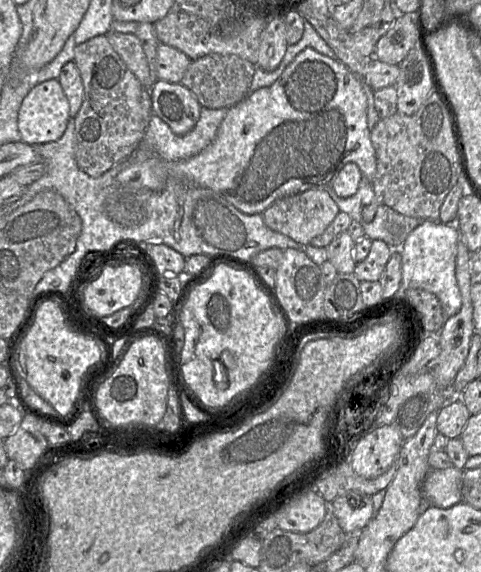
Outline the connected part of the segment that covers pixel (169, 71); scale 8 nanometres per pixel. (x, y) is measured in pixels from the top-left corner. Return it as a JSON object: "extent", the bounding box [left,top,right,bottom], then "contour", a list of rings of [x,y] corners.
{"extent":[157,43,191,83],"contour":[[[160,43],[157,47],[157,79],[181,83],[191,60],[180,50]]]}

